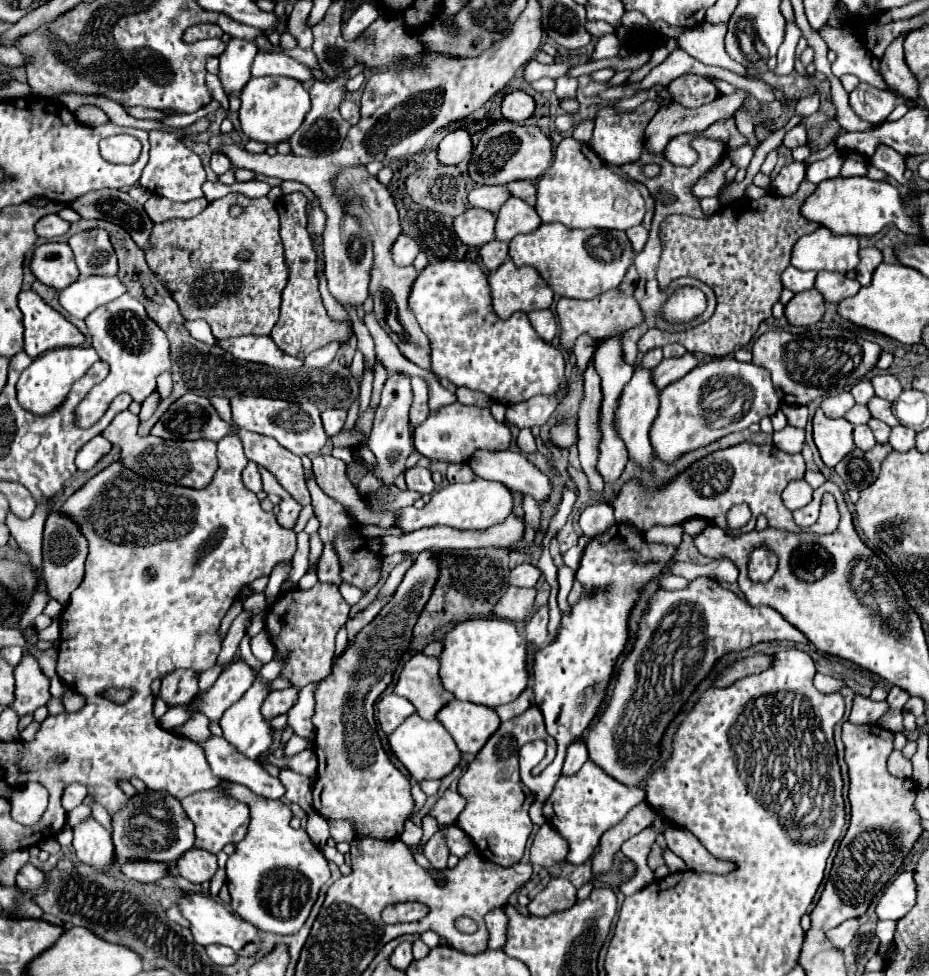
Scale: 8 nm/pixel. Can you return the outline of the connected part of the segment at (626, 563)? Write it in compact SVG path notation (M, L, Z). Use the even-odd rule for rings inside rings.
M614 523L584 547L580 569L576 571L584 595L570 607L570 613L562 615L558 635L550 645L544 645L534 653L532 691L536 707L544 715L546 731L558 743L556 759L536 777L532 775L532 769L544 759L544 741L534 741L520 749L522 783L538 801L544 803L550 797L554 783L560 777L568 745L584 735L606 697L608 685L614 677L614 665L628 643L628 619L632 607L640 599L640 591L670 565L674 555L674 547L644 541L642 531L628 523Z

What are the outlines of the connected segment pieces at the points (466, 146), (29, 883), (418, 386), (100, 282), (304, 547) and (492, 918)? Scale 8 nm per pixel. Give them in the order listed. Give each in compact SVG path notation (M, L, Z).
M466 129L450 131L438 147L438 159L444 165L458 165L472 151L472 137Z
M26 863L26 865L18 871L18 875L16 875L18 889L24 889L24 891L34 891L34 889L38 889L38 887L42 885L42 881L44 881L44 873L38 871L38 869L36 869L34 865L30 865L30 863Z
M410 377L412 389L414 389L413 402L410 409L410 422L418 427L426 421L430 409L428 409L428 383L422 377Z
M80 277L72 285L60 291L60 305L74 317L86 319L94 309L98 309L104 303L110 303L126 293L126 287L122 281L112 277Z
M304 531L297 534L297 550L292 558L292 569L285 581L298 584L309 569L310 536Z
M498 907L486 915L486 927L490 931L490 949L502 949L506 945L506 933L508 933L508 915L504 913L504 907Z

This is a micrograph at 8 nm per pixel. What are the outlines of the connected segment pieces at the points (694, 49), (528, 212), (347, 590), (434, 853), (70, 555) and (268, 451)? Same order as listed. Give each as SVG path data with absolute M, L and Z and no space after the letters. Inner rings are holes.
M704 21L698 27L686 29L678 37L678 43L688 55L692 55L694 59L698 59L706 65L718 65L718 67L730 69L730 71L748 78L748 71L740 63L732 61L724 50L726 32L727 24L711 24Z
M510 197L498 211L496 239L510 243L512 237L534 231L540 227L540 223L542 223L542 219L538 217L534 207L530 207L528 203L524 203L518 197Z
M346 583L340 585L340 593L342 593L342 597L346 599L346 603L348 603L350 607L356 605L356 603L364 597L364 593L362 593L358 587L352 587L352 585L346 585Z
M434 833L432 835L432 839L428 841L428 845L424 849L424 855L437 869L446 869L450 849L448 849L448 845L444 845L444 833Z
M52 513L48 515L46 527L44 527L42 555L44 555L44 581L48 585L48 595L60 601L62 605L66 605L70 601L72 591L84 579L84 561L88 555L88 541L80 535L80 529L74 521L70 521L60 513Z
M240 429L240 441L244 445L246 457L264 469L268 469L276 481L302 506L311 503L310 493L304 481L304 469L300 457L288 453L272 437L256 435L252 431Z

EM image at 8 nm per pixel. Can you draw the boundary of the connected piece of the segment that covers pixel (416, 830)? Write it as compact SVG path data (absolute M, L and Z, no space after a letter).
M406 820L404 823L404 831L400 839L406 845L418 844L423 835L423 829L415 825L411 820Z

